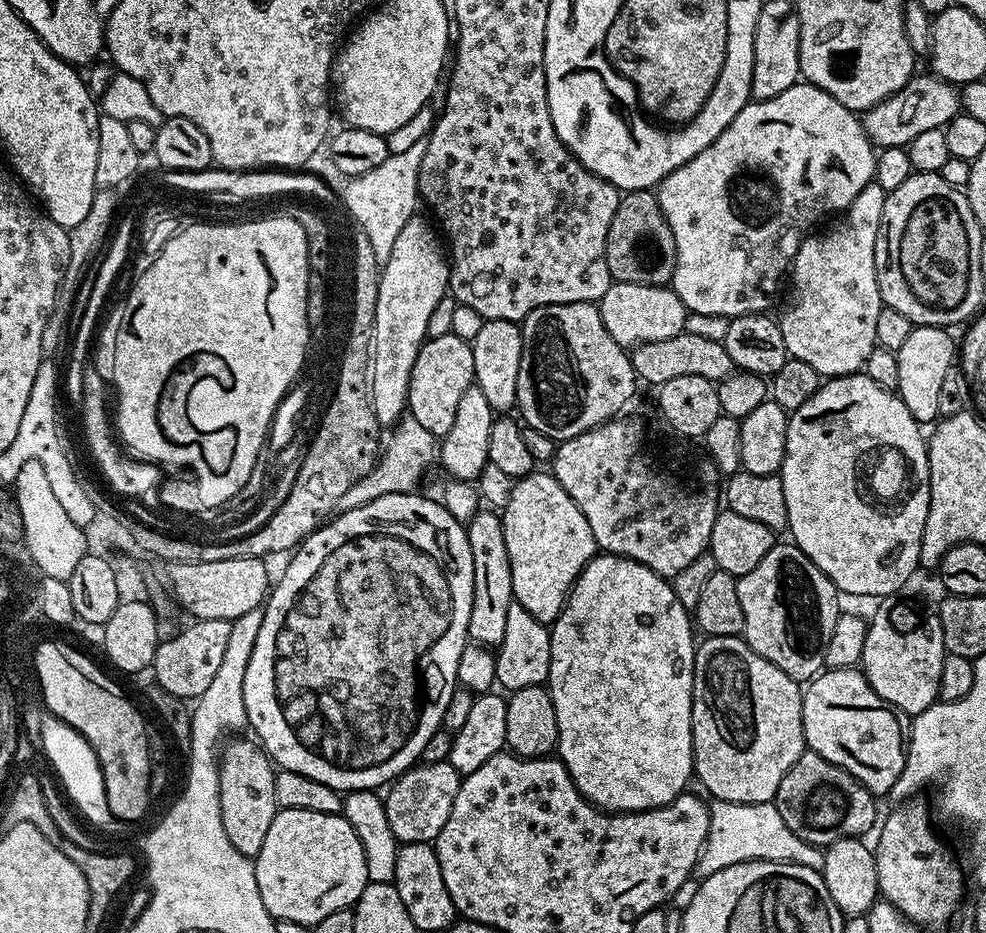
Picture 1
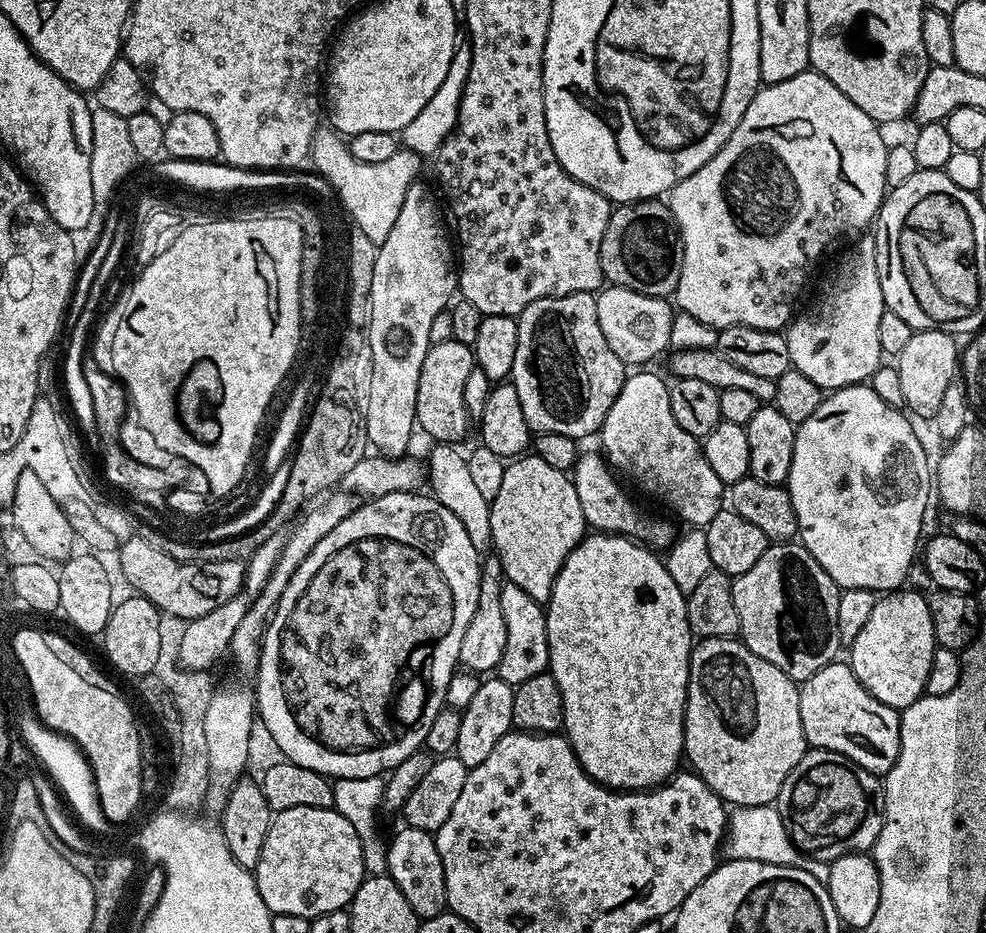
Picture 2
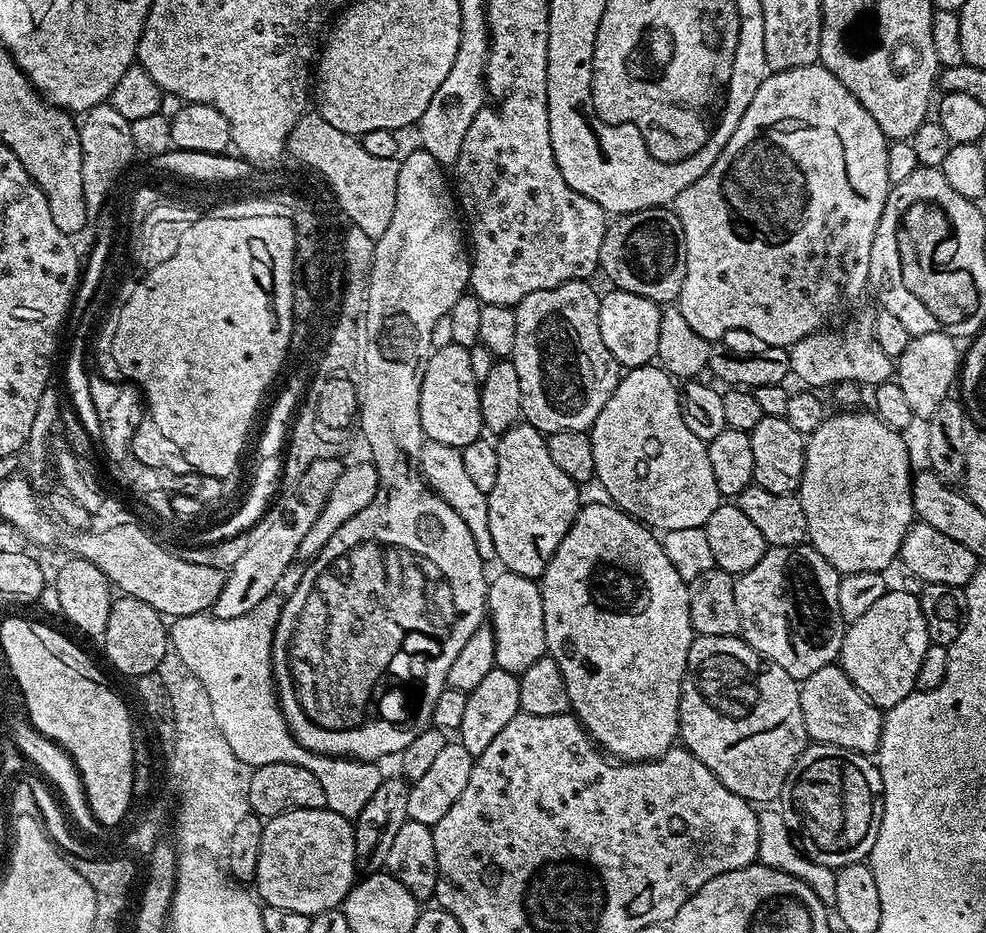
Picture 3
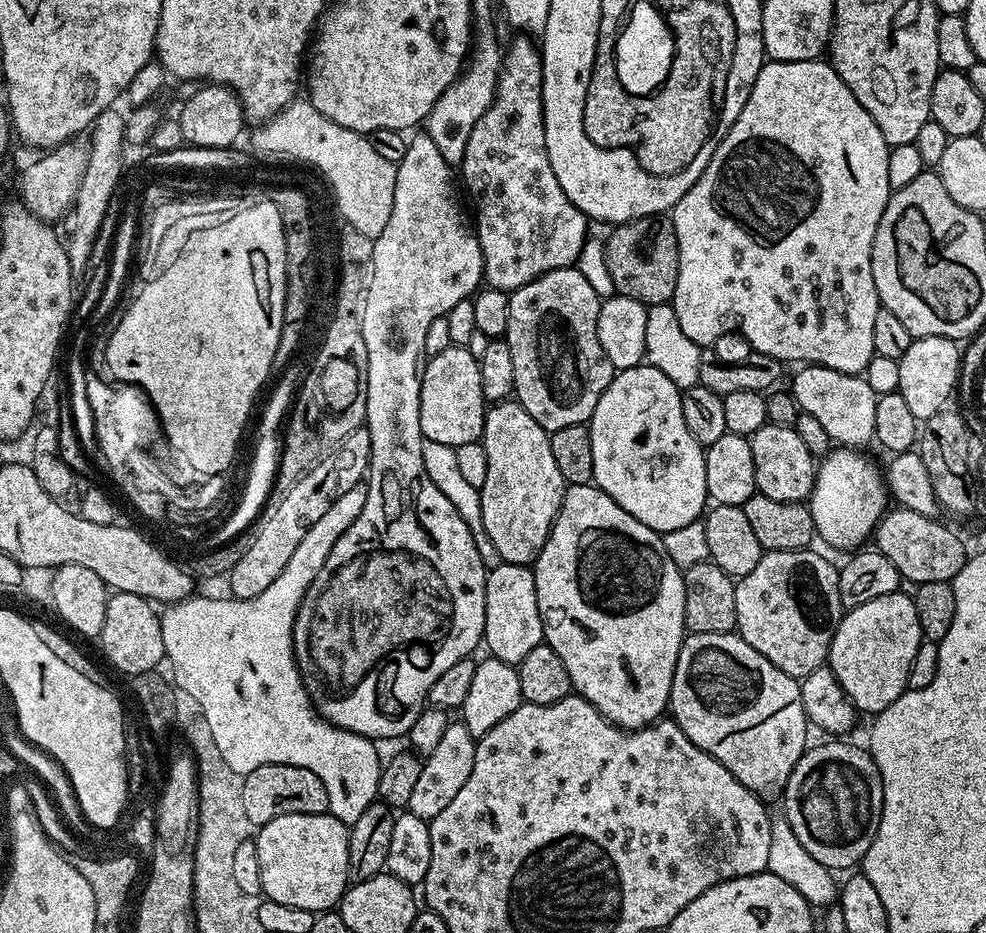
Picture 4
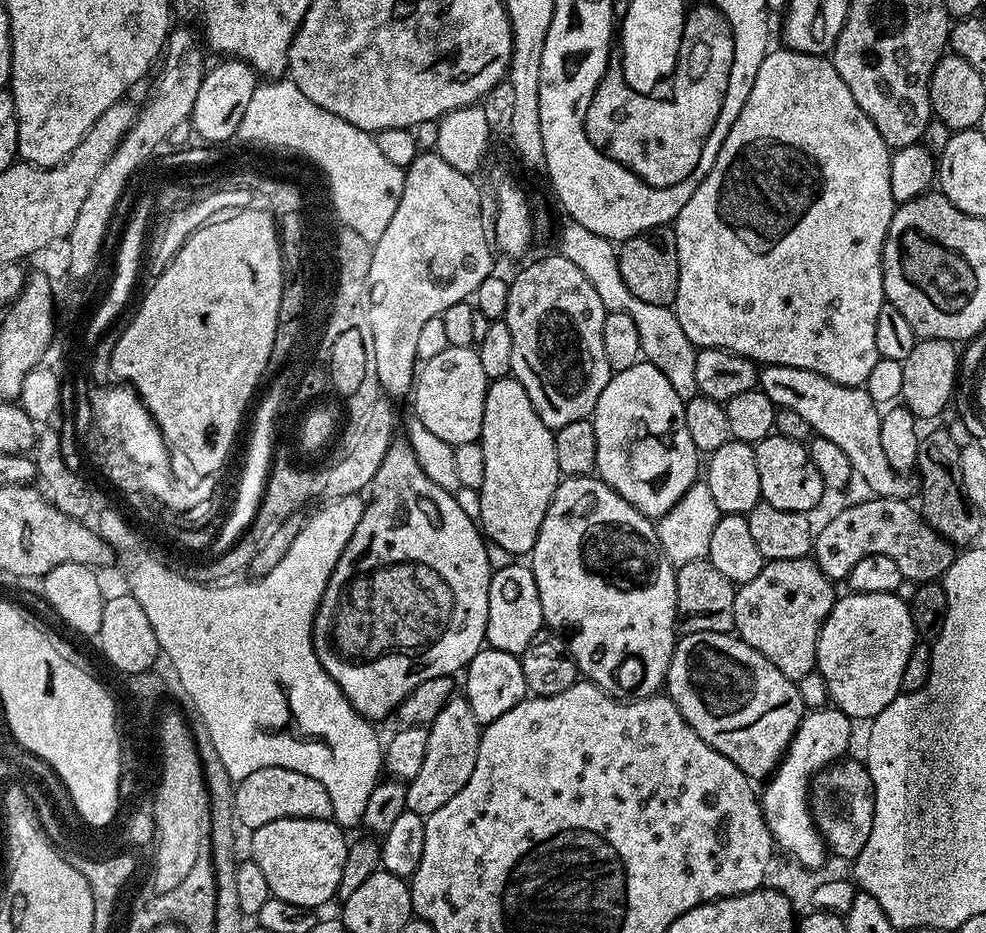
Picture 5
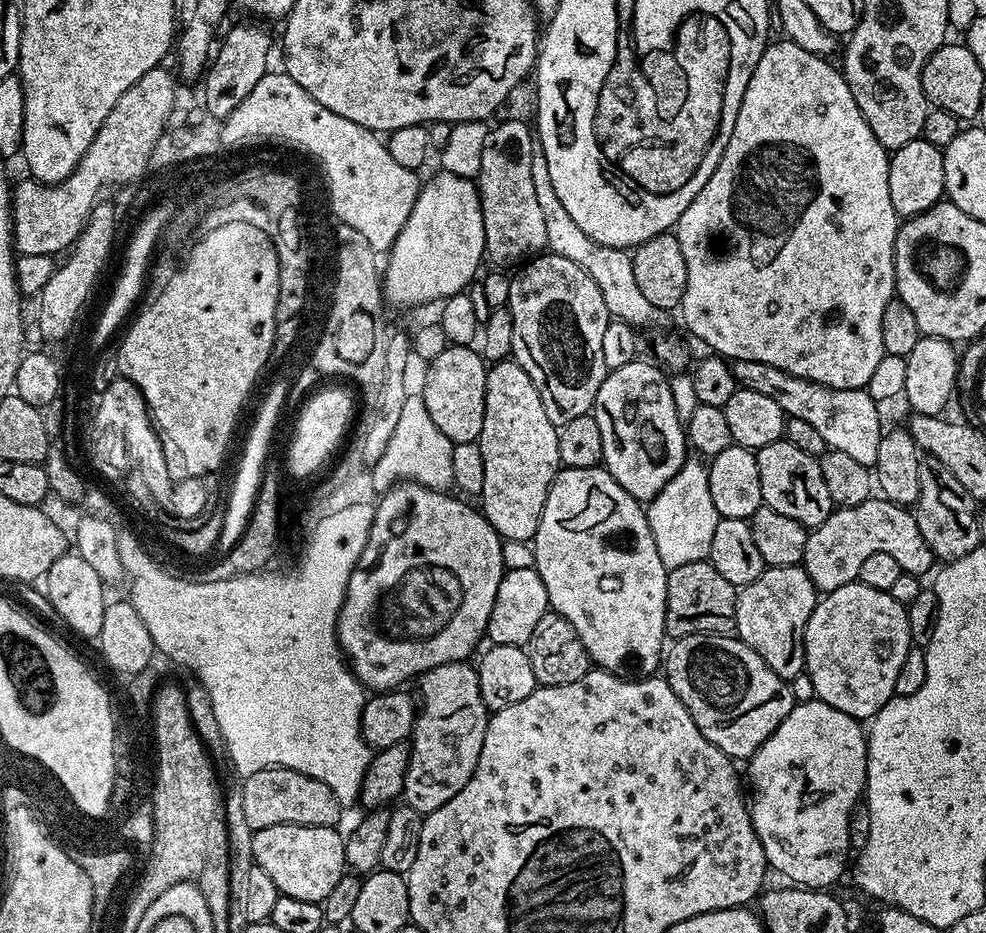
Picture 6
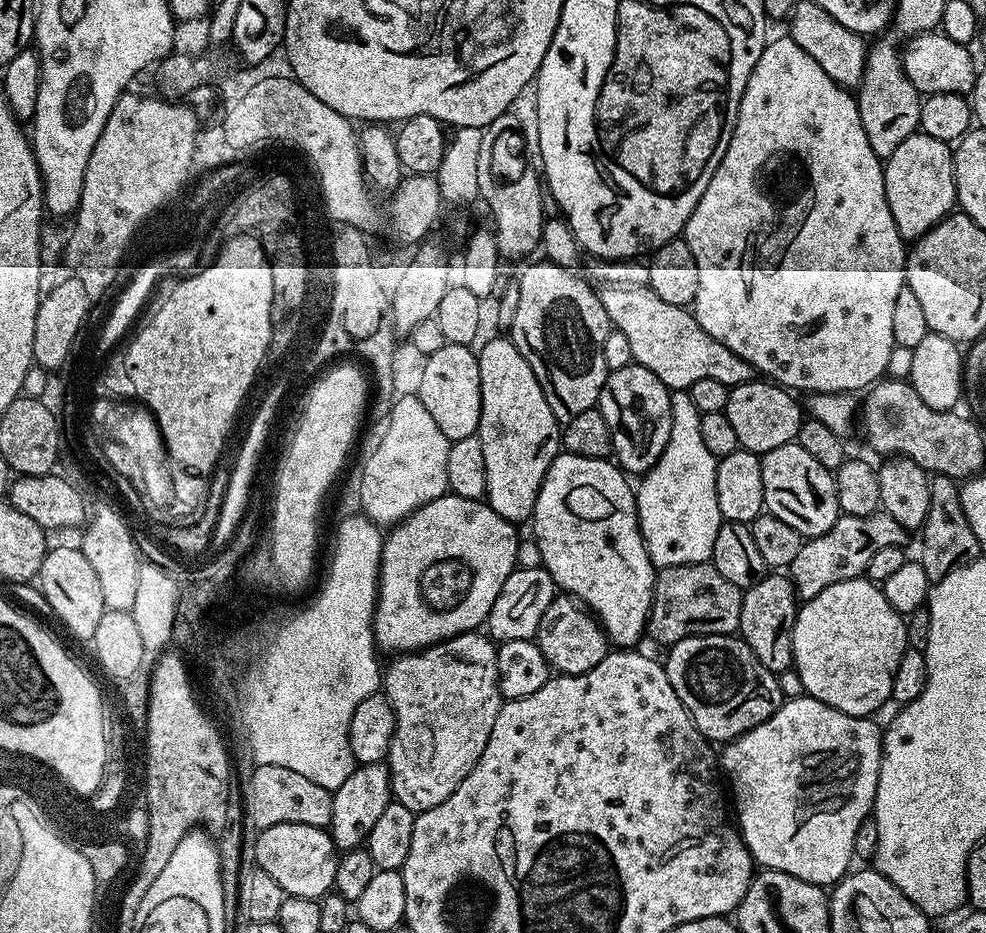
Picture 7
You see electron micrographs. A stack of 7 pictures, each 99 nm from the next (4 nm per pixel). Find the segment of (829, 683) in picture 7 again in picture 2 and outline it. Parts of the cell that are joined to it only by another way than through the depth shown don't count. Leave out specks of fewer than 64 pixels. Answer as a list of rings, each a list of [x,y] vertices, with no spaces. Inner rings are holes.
[[[897,590],[877,599],[866,626],[862,626],[850,646],[850,667],[858,682],[878,702],[903,710],[925,695],[926,674],[930,674],[930,662],[937,646],[928,596],[915,590]]]

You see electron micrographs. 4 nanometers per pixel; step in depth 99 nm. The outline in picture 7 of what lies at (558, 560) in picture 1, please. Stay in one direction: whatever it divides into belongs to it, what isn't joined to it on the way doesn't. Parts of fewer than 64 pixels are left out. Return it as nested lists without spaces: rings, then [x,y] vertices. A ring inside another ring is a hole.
[[[507,335],[496,336],[484,345],[479,345],[478,378],[480,379],[480,431],[478,433],[486,454],[487,503],[492,505],[494,514],[502,514],[514,525],[531,521],[534,497],[540,489],[540,481],[546,478],[548,464],[558,454],[558,421],[554,410],[548,408],[546,394],[540,391],[538,378],[532,376],[530,362],[522,358],[514,342]]]

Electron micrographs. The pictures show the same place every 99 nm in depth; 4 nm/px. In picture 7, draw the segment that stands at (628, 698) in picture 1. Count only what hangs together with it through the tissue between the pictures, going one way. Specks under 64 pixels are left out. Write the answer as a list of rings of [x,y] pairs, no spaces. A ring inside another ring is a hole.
[[[561,451],[554,458],[554,462],[548,464],[546,470],[546,478],[540,481],[540,489],[534,497],[532,505],[532,518],[530,527],[532,527],[531,535],[538,542],[538,550],[542,550],[542,566],[550,574],[550,578],[556,583],[557,589],[561,593],[575,596],[589,612],[593,613],[600,622],[601,628],[604,629],[605,636],[617,649],[628,650],[636,644],[646,632],[648,622],[648,611],[652,605],[652,591],[654,590],[654,582],[656,581],[657,569],[652,563],[652,559],[648,557],[648,551],[644,545],[644,539],[640,533],[640,523],[636,517],[636,493],[633,485],[628,485],[629,477],[611,459],[599,460],[598,458],[582,458],[578,454],[570,454]]]

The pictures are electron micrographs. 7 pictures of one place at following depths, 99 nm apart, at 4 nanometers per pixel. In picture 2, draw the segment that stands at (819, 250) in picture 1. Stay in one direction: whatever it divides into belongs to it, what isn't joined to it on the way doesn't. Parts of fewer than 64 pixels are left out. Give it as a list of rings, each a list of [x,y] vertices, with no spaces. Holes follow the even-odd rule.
[[[864,234],[859,240],[856,257],[852,260],[852,276],[837,278],[837,288],[829,290],[820,312],[797,315],[786,329],[792,367],[802,370],[806,378],[825,390],[871,381],[874,370],[878,370],[882,363],[878,321],[886,309],[882,286],[878,286],[876,237]]]

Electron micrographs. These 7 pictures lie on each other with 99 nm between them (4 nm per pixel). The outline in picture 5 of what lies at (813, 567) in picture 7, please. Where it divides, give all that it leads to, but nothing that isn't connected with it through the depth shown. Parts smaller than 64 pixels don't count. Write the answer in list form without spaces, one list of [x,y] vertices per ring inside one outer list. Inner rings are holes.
[[[885,496],[867,499],[861,504],[852,504],[849,508],[842,509],[837,516],[830,517],[821,528],[819,525],[815,533],[814,559],[816,565],[827,574],[829,580],[847,581],[850,570],[855,564],[862,562],[862,558],[874,554],[886,554],[886,558],[894,558],[894,562],[898,562],[898,570],[904,578],[917,582],[939,581],[954,559],[954,548],[948,543],[948,539],[936,533],[913,505],[911,508],[908,500],[891,500]]]

